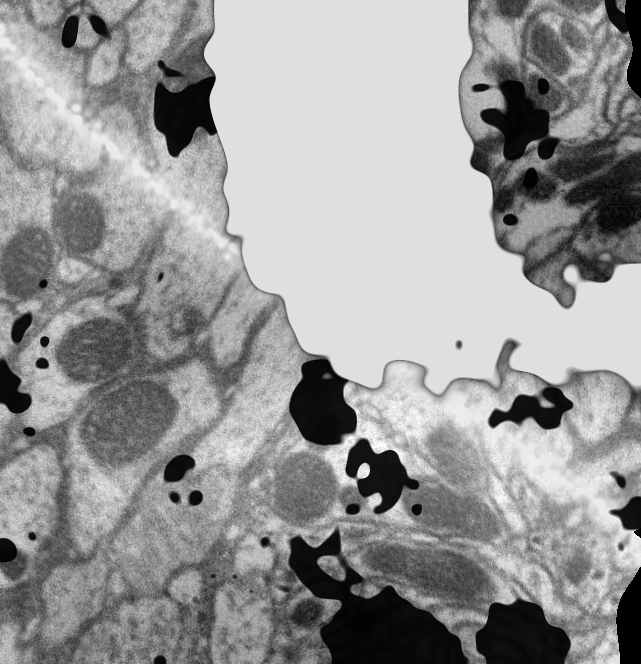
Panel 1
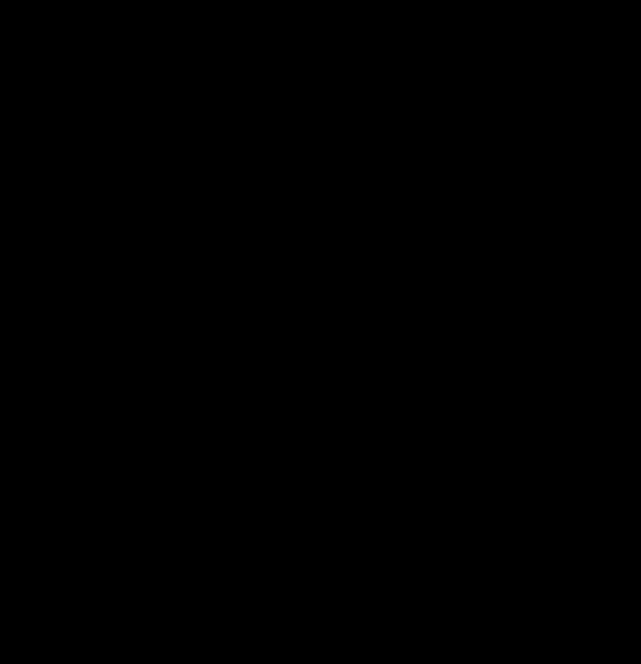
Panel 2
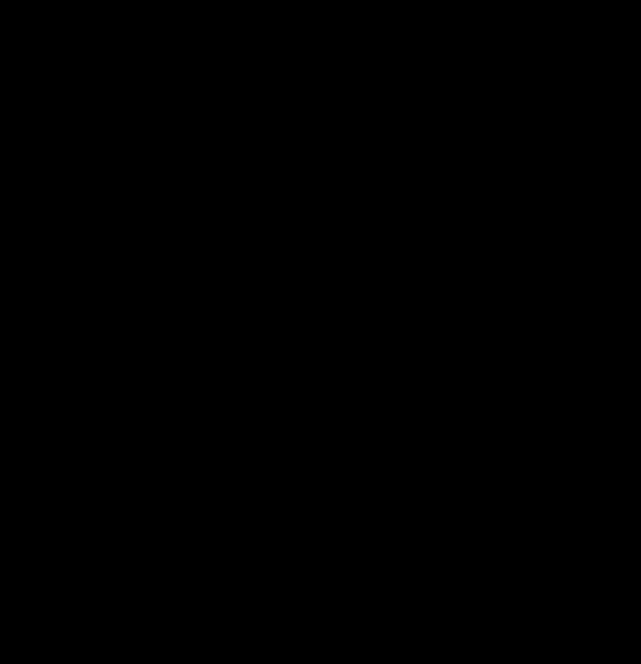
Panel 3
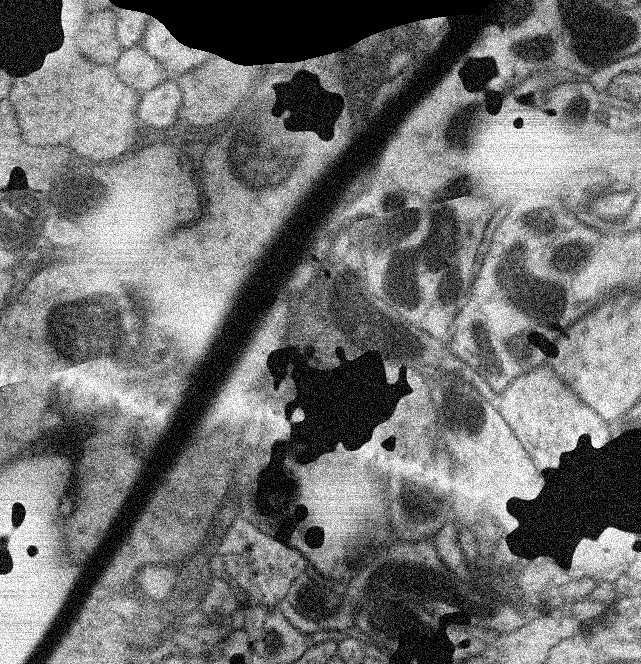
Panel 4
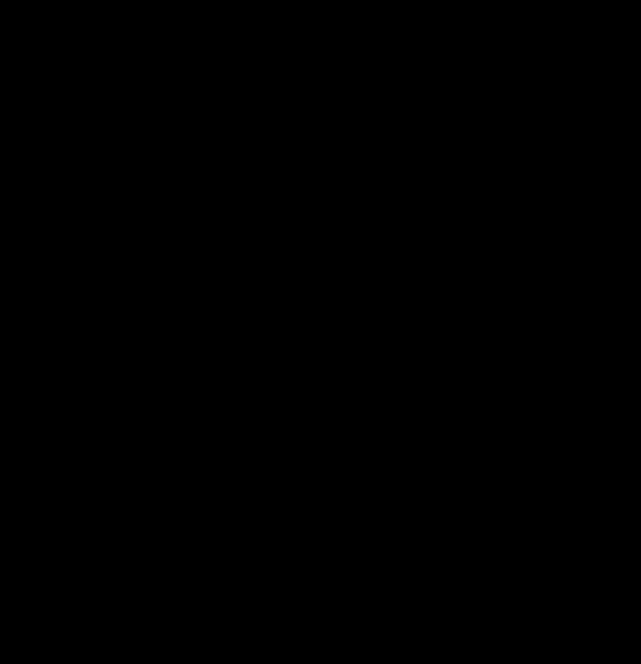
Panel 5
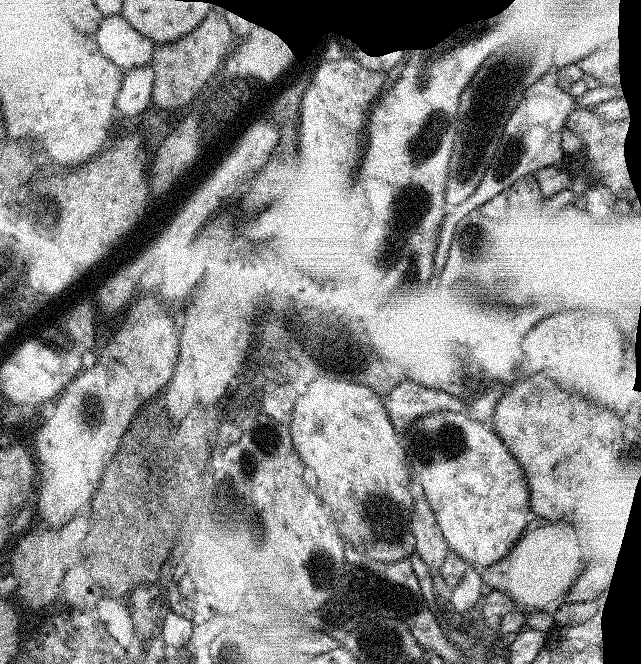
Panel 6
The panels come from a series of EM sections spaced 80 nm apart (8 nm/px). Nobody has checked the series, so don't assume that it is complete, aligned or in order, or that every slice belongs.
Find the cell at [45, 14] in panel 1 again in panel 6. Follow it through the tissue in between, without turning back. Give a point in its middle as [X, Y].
[80, 9]

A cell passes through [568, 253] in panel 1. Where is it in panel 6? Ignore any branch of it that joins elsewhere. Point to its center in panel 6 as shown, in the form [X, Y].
[577, 454]

